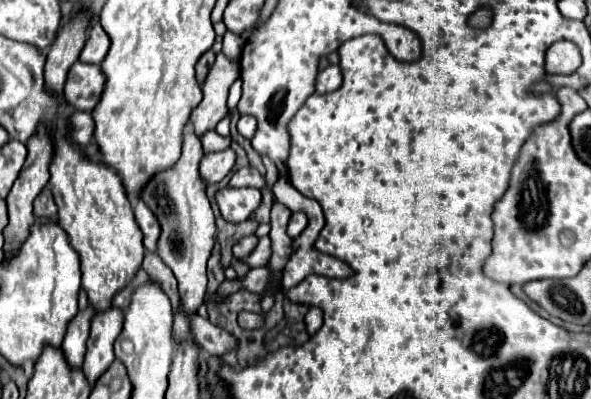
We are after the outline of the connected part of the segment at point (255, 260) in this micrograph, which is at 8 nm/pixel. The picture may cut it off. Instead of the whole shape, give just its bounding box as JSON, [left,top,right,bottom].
[245,236,271,267]

